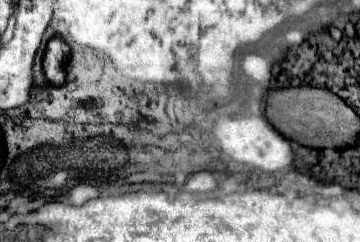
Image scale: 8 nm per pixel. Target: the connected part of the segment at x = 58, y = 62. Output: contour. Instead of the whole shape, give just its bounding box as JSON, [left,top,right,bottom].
[42,37,70,85]

